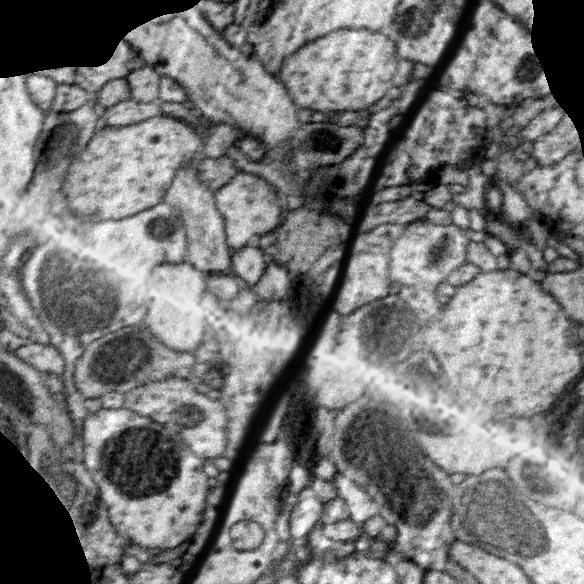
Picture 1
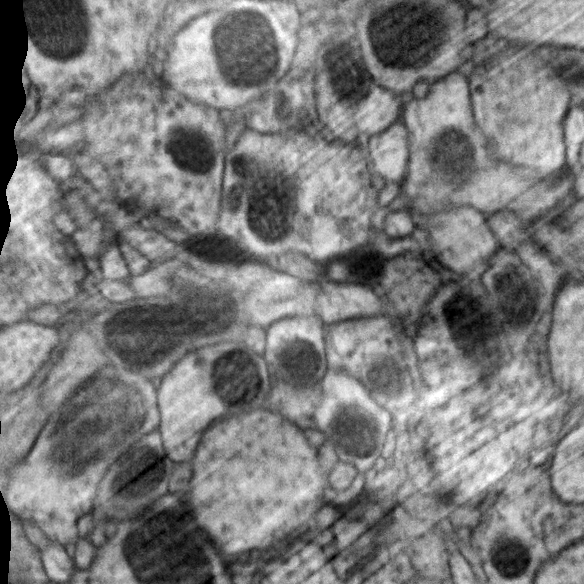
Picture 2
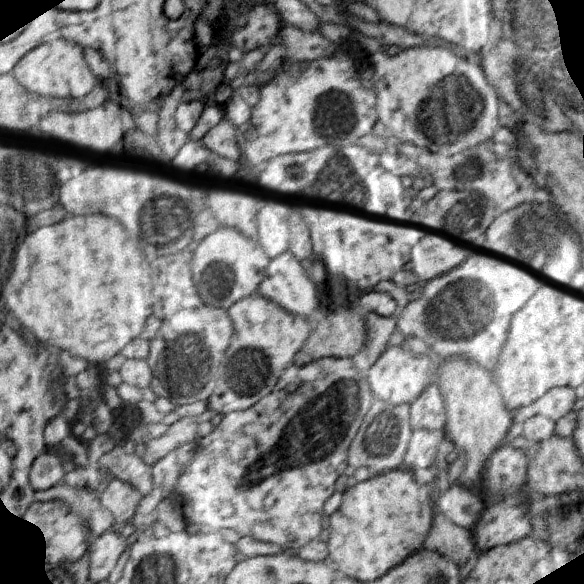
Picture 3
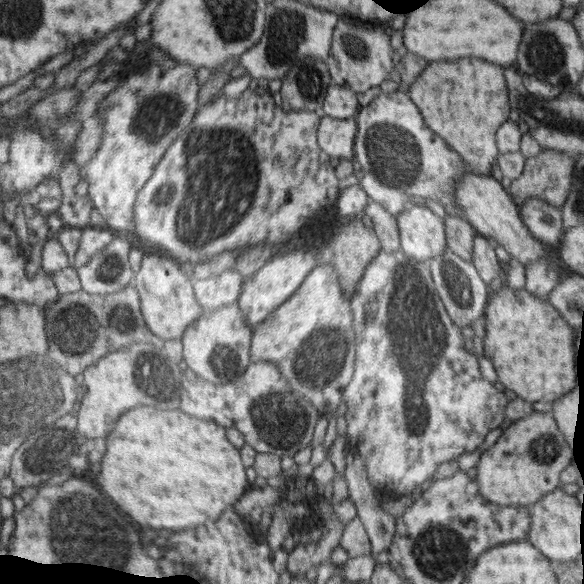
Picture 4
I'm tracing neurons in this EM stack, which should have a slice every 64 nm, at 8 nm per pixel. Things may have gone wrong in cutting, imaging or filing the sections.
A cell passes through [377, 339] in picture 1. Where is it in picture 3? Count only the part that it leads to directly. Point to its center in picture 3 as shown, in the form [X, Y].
[225, 267]

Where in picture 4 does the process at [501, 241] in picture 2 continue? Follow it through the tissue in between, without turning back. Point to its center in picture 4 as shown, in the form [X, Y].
[460, 235]

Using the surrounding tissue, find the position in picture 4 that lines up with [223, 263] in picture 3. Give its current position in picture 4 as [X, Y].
[210, 353]

